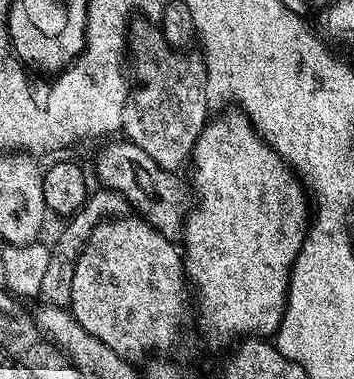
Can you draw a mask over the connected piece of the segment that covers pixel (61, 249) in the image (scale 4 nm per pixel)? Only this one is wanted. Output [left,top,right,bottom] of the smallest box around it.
[38,187,129,308]

